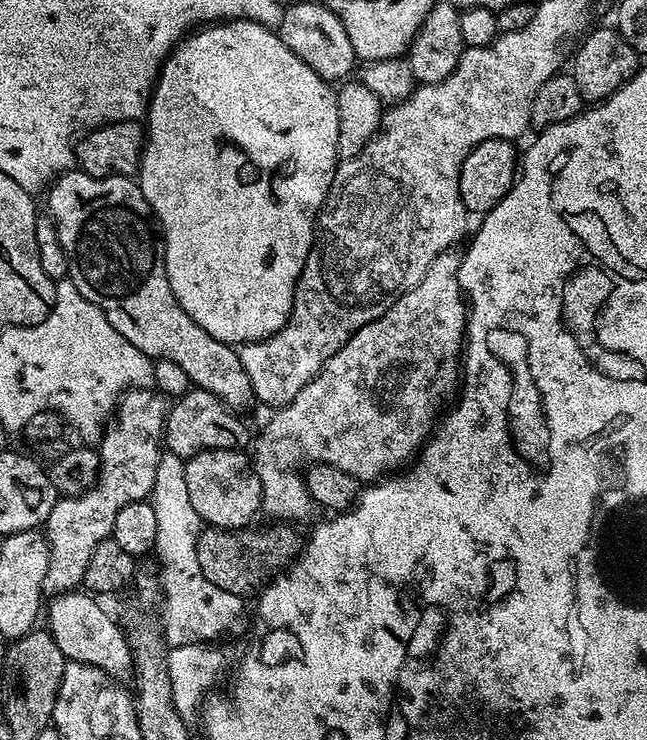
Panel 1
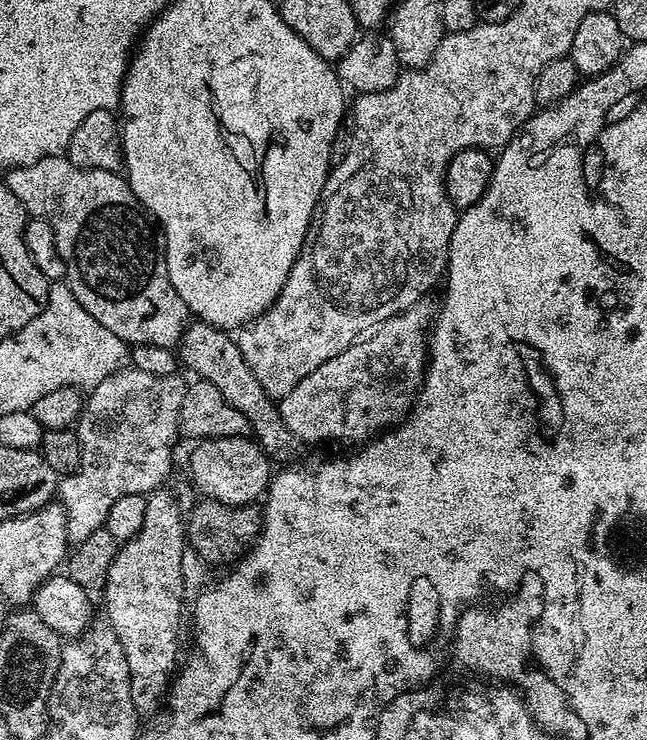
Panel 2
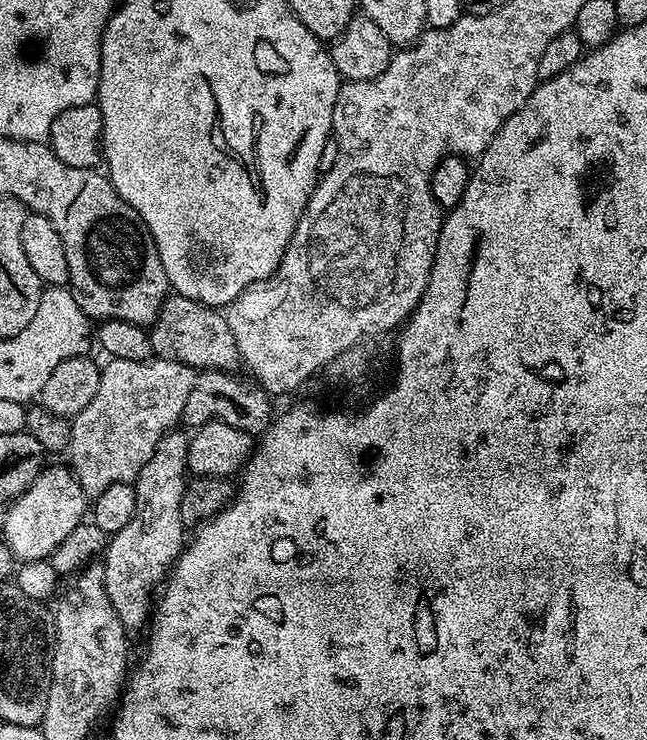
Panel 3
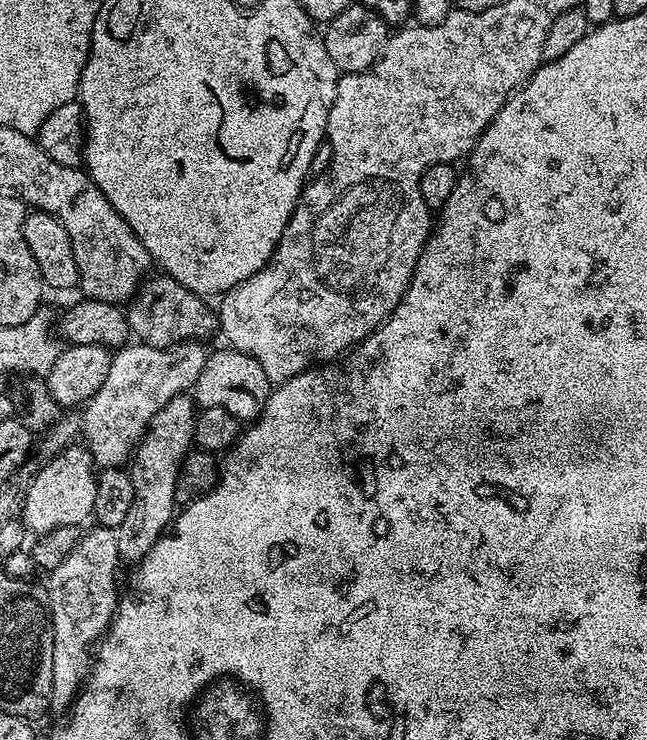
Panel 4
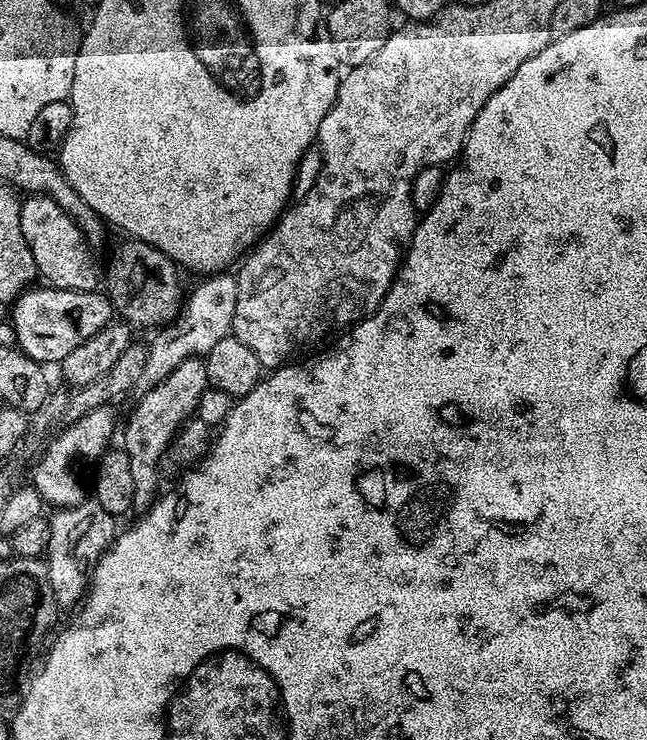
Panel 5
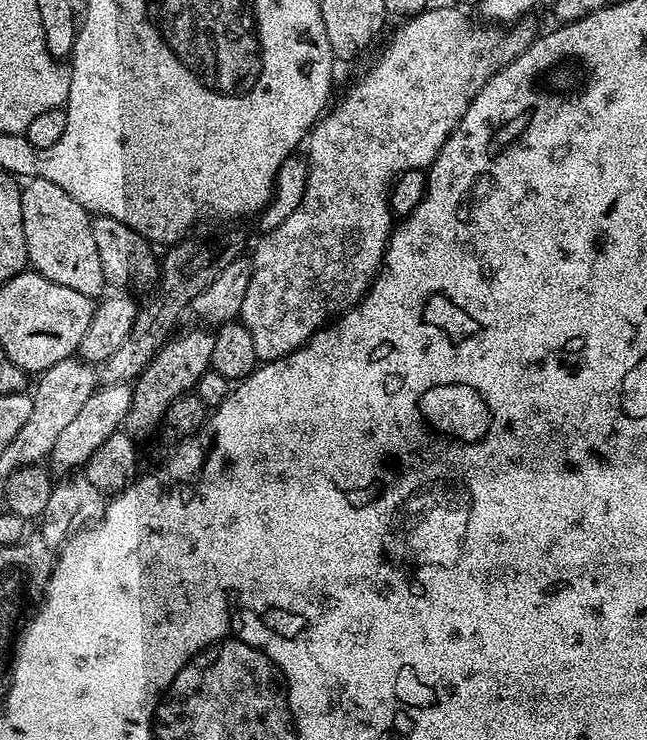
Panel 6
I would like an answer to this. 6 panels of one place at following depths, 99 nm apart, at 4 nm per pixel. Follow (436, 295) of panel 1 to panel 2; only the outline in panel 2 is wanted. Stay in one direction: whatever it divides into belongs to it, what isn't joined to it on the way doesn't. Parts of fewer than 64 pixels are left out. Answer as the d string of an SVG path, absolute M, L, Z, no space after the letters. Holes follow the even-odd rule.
M421 302L410 306L405 312L386 318L371 332L342 350L330 362L322 362L314 374L306 374L290 394L279 397L278 407L282 422L297 441L305 440L308 444L328 444L337 440L340 444L360 446L381 435L385 430L397 425L407 417L414 404L414 397L419 393L426 371L426 333L430 328L430 312L427 303Z

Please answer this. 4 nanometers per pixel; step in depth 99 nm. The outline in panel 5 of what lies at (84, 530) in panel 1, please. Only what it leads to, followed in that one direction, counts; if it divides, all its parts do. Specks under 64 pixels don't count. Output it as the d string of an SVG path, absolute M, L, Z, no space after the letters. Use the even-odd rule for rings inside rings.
M212 274L196 289L189 291L186 296L186 307L179 316L163 329L162 334L146 348L144 369L140 375L145 385L151 386L162 382L174 366L182 366L184 360L204 358L210 350L214 350L214 342L222 342L222 338L230 335L234 322L234 306L238 302L238 286L236 276L232 274Z

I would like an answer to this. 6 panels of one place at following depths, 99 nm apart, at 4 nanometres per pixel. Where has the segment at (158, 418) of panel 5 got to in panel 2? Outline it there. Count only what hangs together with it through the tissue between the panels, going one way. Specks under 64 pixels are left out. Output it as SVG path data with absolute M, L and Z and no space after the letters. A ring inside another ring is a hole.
M161 486L154 491L147 493L148 505L146 506L146 519L142 522L142 530L138 534L134 534L134 538L123 541L116 549L116 557L114 562L110 562L110 574L106 574L106 582L102 589L102 597L104 596L104 612L106 617L106 623L108 627L114 630L114 634L118 638L118 642L122 642L122 654L126 654L126 666L130 670L130 694L132 695L132 701L136 707L137 717L152 718L159 713L160 709L164 707L166 703L166 697L168 695L168 689L172 687L173 679L178 671L178 659L176 660L176 647L180 644L180 615L185 615L186 612L186 600L184 604L183 596L186 593L186 585L184 582L184 571L182 570L182 554L186 550L185 539L185 517L180 516L182 511L182 505L178 499L177 493L174 491L167 492L167 487Z

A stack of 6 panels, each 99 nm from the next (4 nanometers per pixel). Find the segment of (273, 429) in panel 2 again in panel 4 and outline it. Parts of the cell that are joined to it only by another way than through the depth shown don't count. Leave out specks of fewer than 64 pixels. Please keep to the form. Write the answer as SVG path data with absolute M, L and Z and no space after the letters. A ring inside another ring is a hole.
M153 275L147 281L146 288L156 292L156 297L149 304L143 304L140 298L136 298L127 305L126 315L132 327L132 336L139 343L155 348L172 348L176 344L183 344L185 340L207 341L207 336L218 328L218 316L213 309L212 312L208 309L209 301L196 292L186 290L186 286L182 286L182 282L173 276L159 275Z

